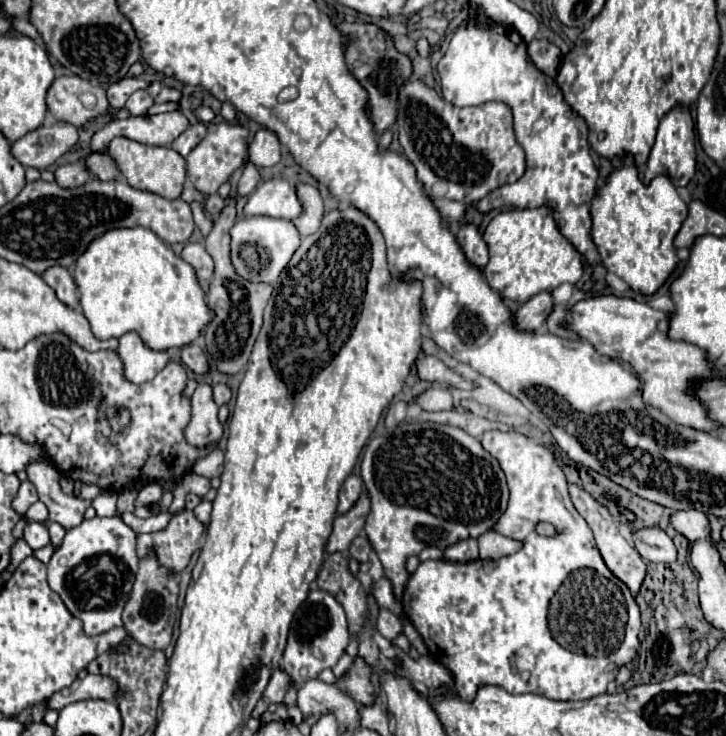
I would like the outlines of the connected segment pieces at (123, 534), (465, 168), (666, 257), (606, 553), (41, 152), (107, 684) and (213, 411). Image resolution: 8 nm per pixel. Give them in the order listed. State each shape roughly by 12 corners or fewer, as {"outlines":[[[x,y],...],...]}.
{"outlines":[[[120,517],[66,531],[50,589],[86,635],[124,625],[138,573]],[[398,89],[398,139],[444,225],[526,163],[512,111]],[[622,159],[592,205],[610,273],[654,295],[688,217],[668,177]],[[580,485],[576,511],[594,531],[608,569],[636,593],[646,563],[614,515]],[[58,121],[12,143],[24,167],[42,171],[68,153],[78,129]],[[88,675],[44,701],[64,709],[82,699],[114,701],[118,687],[110,677]],[[212,387],[192,395],[192,417],[184,435],[198,449],[218,445],[224,427]]]}

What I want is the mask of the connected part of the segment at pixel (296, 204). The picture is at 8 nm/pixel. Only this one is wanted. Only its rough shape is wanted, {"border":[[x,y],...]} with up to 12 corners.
{"border":[[274,177],[244,207],[246,215],[296,219],[296,187]]}

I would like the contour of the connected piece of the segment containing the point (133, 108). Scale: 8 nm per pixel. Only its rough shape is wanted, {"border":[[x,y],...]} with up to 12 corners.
{"border":[[146,91],[128,97],[130,115],[144,115],[152,107],[152,97]]}

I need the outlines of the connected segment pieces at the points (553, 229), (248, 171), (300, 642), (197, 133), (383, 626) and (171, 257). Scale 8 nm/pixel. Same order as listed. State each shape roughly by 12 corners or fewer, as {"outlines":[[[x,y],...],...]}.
{"outlines":[[[548,207],[484,231],[488,285],[524,303],[582,277]],[[246,163],[238,197],[248,197],[260,183],[254,163]],[[310,591],[280,665],[300,685],[350,641],[342,605]],[[206,125],[190,127],[172,143],[186,157],[208,133]],[[380,609],[378,629],[388,641],[402,633],[402,621]],[[150,229],[78,259],[98,339],[168,351],[216,317],[194,267]]]}

